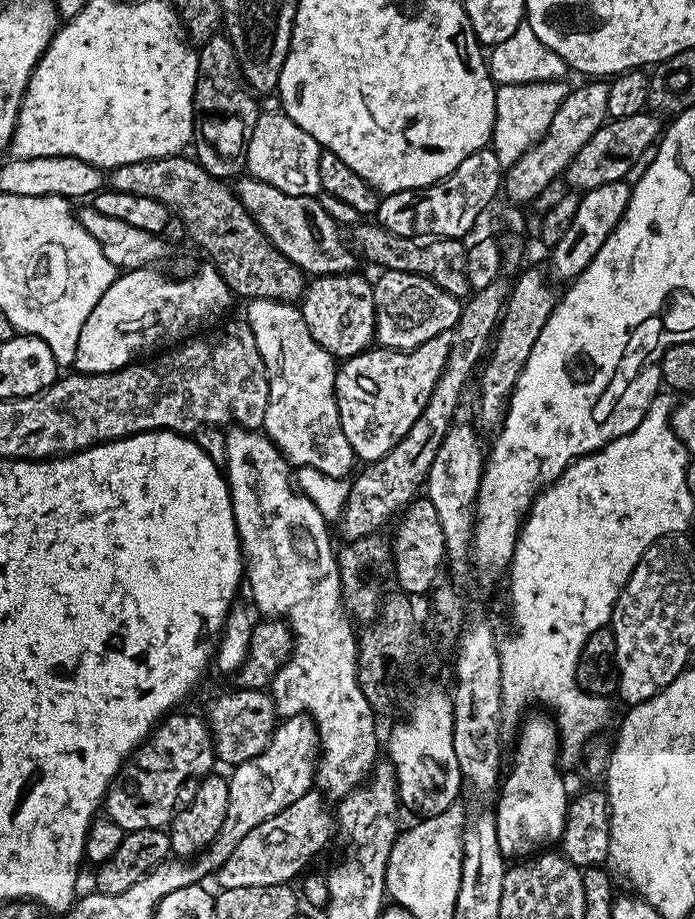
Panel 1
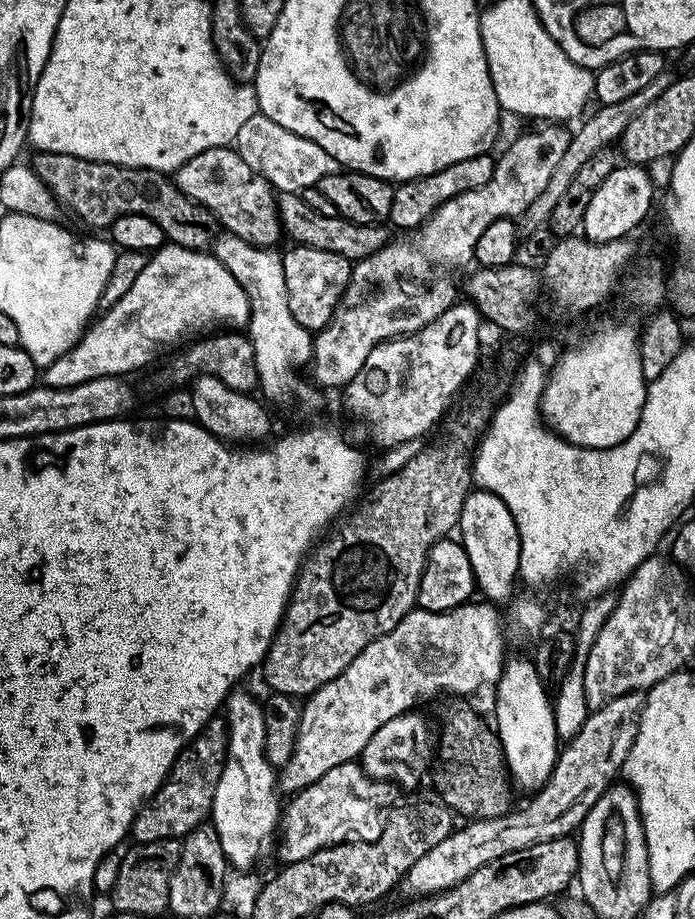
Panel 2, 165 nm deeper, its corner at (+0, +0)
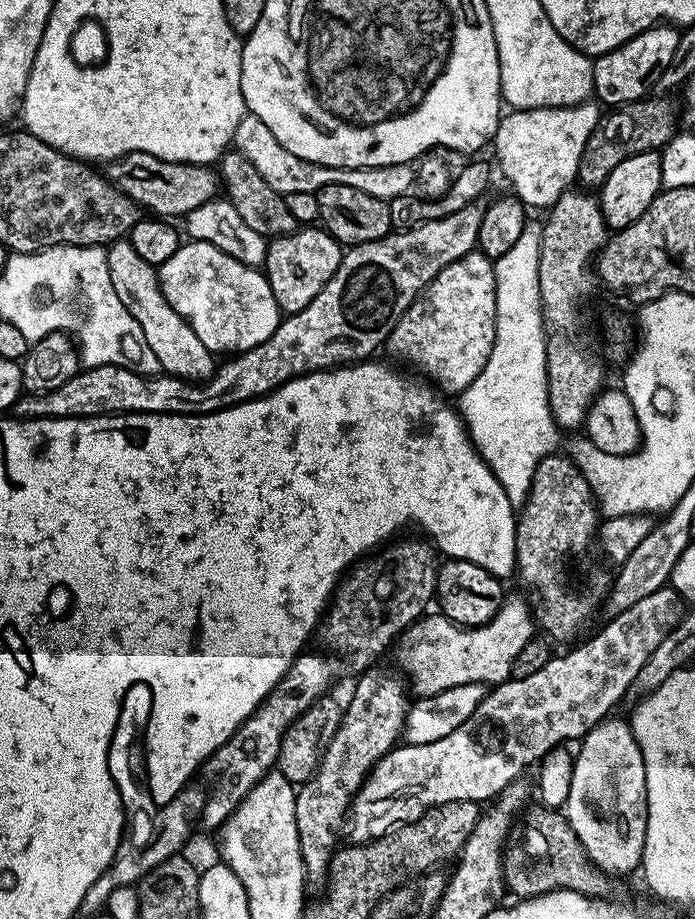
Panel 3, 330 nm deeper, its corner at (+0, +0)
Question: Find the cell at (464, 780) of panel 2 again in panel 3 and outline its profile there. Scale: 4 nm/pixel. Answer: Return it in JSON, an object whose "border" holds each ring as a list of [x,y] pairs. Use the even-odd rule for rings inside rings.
{"border":[[[532,806],[523,813],[524,836],[517,835],[504,850],[504,887],[520,900],[529,900],[554,890],[574,890],[587,896],[607,897],[614,883],[609,873],[603,872],[586,854],[582,842],[578,842],[578,834],[570,826],[567,815],[555,808]]]}

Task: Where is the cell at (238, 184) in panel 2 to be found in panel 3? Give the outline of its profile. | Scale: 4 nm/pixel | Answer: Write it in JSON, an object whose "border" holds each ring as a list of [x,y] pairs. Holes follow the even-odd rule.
{"border":[[[127,152],[106,164],[109,182],[122,194],[126,194],[141,209],[150,211],[160,218],[187,217],[188,213],[198,210],[207,200],[213,199],[218,192],[218,176],[211,167],[203,164],[183,164],[154,158],[145,152]]]}

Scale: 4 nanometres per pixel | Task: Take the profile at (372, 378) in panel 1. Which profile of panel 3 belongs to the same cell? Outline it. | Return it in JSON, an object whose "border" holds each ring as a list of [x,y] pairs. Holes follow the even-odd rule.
{"border":[[[473,250],[458,258],[458,262],[446,266],[424,287],[424,291],[408,307],[406,314],[398,318],[394,330],[388,335],[386,348],[401,360],[401,365],[413,364],[417,368],[415,371],[431,381],[441,393],[459,394],[468,389],[470,382],[478,378],[482,366],[486,366],[486,358],[490,358],[490,350],[494,346],[495,329],[494,261],[483,252]]]}

